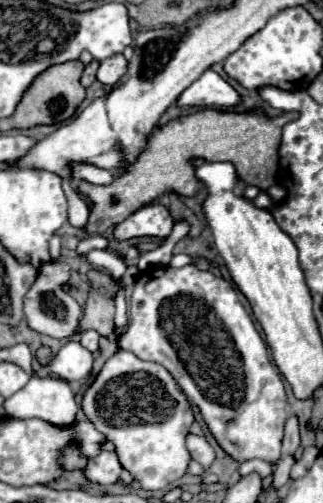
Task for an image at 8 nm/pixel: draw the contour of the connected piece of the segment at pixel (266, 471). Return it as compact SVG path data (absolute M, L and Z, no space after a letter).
M251 459L239 467L239 475L249 475L249 473L257 473L261 475L261 479L265 479L267 475L271 475L271 465L259 459Z

